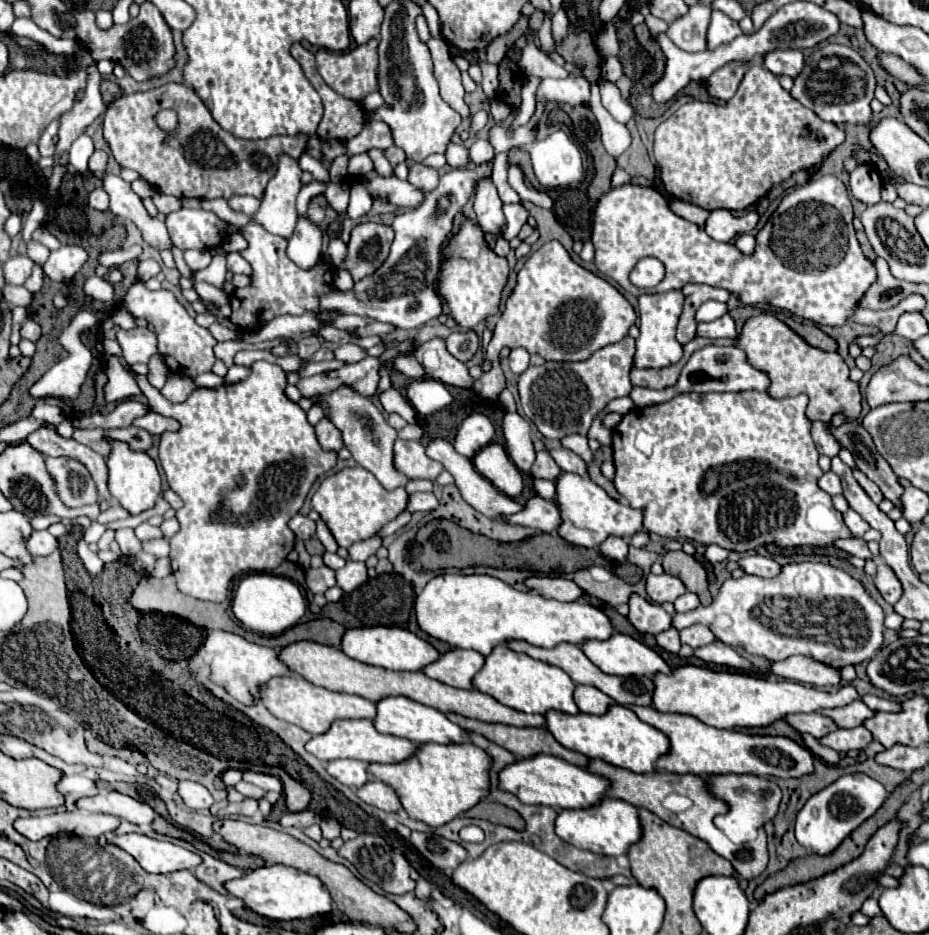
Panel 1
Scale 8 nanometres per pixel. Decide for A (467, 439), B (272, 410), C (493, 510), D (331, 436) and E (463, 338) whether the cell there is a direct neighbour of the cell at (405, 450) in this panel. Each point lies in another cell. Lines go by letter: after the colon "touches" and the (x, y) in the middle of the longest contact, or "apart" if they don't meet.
A: apart
B: apart
C: touches (434, 459)
D: apart
E: apart

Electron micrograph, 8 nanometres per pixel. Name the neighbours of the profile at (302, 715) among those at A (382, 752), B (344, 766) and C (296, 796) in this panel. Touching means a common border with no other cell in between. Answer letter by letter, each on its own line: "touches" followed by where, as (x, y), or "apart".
A: touches (341, 718)
B: apart
C: apart

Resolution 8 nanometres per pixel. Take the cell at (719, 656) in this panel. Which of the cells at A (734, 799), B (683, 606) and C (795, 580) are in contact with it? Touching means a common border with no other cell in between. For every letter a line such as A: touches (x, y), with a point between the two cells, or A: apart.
A: apart
B: apart
C: touches (726, 643)

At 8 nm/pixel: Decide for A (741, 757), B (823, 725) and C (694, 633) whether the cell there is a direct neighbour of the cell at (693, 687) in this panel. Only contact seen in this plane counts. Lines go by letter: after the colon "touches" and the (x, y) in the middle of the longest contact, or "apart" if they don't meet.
A: touches (693, 716)
B: touches (800, 712)
C: apart

